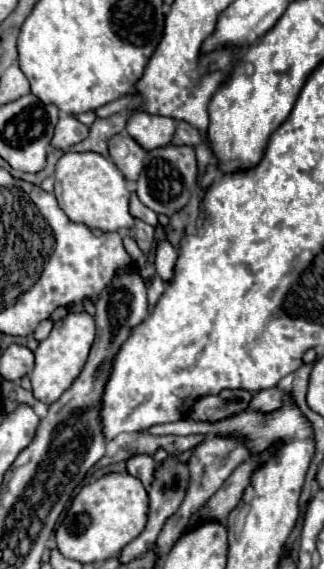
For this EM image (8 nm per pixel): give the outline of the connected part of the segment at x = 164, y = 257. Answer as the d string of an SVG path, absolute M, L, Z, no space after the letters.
M169 241L159 243L155 251L155 269L165 283L173 279L173 263L177 263L177 251L173 249L173 245Z

